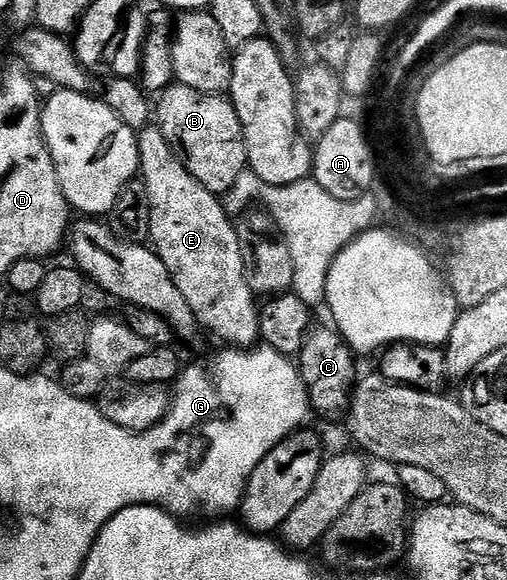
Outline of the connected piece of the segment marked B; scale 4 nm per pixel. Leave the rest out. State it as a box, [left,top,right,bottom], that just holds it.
[155,82,247,194]

